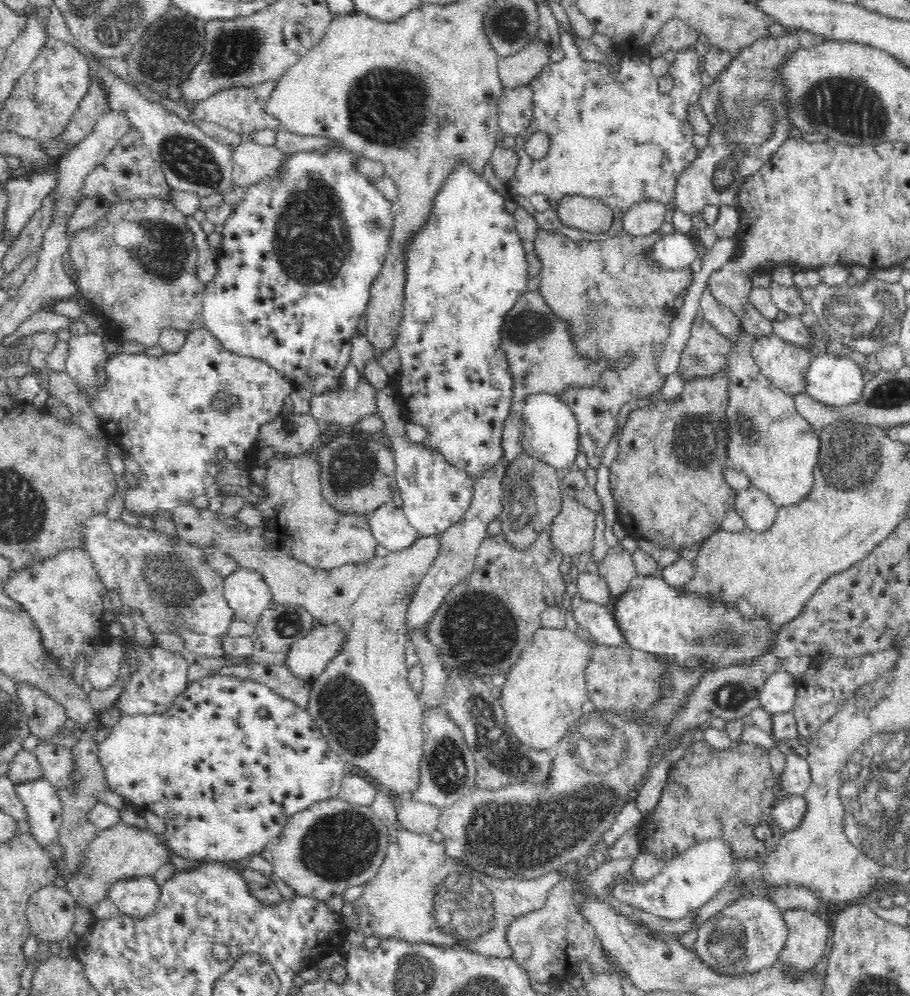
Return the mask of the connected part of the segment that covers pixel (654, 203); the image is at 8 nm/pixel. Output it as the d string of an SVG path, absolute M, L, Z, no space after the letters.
M642 200L633 204L622 217L623 230L634 236L646 236L659 231L664 224L668 206L660 200Z

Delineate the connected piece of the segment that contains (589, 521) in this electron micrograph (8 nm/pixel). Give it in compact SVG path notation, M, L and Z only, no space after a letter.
M563 495L562 510L552 518L548 530L552 545L571 557L592 551L596 516L574 497Z

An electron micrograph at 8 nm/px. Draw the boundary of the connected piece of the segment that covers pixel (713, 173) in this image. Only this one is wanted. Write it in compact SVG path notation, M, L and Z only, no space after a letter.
M792 30L784 36L766 36L756 38L749 46L744 46L730 65L718 78L718 82L712 82L708 88L700 92L698 103L702 106L708 122L712 124L712 134L708 137L709 145L705 149L698 150L696 158L686 164L686 168L676 178L676 188L673 189L673 208L687 213L703 211L708 205L732 205L736 203L737 193L740 192L740 184L749 176L752 176L762 165L769 161L773 154L789 140L793 122L789 118L790 110L788 100L788 85L781 78L781 68L791 59L791 56L802 46L796 34Z

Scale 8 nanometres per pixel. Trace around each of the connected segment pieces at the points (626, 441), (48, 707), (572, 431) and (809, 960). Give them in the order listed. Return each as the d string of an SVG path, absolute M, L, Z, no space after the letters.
M725 370L720 376L712 376L712 378L704 378L704 380L688 381L683 388L683 394L675 401L657 400L647 407L630 412L626 417L626 421L621 430L622 434L618 446L618 456L616 456L616 459L610 464L609 468L609 488L615 502L618 521L622 522L622 524L628 528L628 532L632 532L632 528L634 528L634 532L638 534L638 524L640 524L640 536L648 538L642 530L648 530L648 532L652 530L652 534L656 534L656 536L660 536L660 534L662 534L662 536L668 536L668 538L672 538L672 544L669 544L667 547L677 551L678 548L688 547L686 546L686 540L696 544L698 540L705 540L710 534L720 530L722 518L724 518L725 513L734 507L734 500L737 494L737 492L727 484L725 478L722 478L722 466L724 466L724 460L728 458L728 456L726 456L726 442L728 442L726 426L728 426L728 419L726 419L725 415L728 401L727 393L728 380Z
M18 684L17 698L23 704L31 734L40 740L56 735L56 728L67 719L65 708L40 688Z
M530 395L522 408L521 419L521 448L528 455L546 462L560 473L569 471L580 448L580 433L572 410L556 396Z
M807 908L783 910L789 933L780 960L793 966L795 972L814 968L829 951L832 923L822 920L818 913Z

